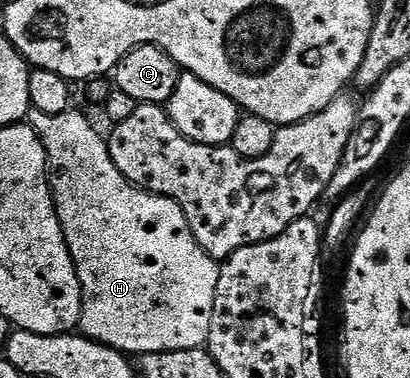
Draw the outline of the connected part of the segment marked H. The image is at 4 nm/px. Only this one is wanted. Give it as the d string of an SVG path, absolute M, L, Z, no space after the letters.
M71 111L53 117L52 115L31 112L28 121L29 124L34 126L34 130L42 140L43 147L46 148L46 163L49 172L52 174L54 206L60 219L60 227L64 231L64 239L68 243L68 251L74 260L76 275L80 279L80 287L82 288L81 336L89 337L92 341L99 341L102 345L107 345L113 349L121 349L127 355L176 352L180 345L183 349L203 348L210 339L210 324L212 323L212 311L216 303L216 283L218 282L220 265L213 257L203 251L200 243L192 235L192 231L188 227L188 219L182 208L172 199L161 197L155 193L148 193L144 189L138 189L131 181L124 179L124 175L120 175L116 163L112 163L107 138L103 134L102 137L98 134L97 127L84 114Z

